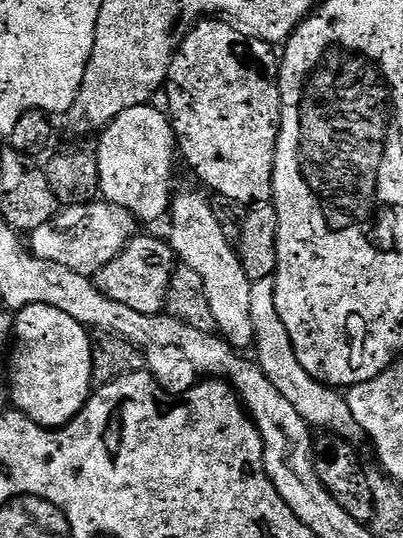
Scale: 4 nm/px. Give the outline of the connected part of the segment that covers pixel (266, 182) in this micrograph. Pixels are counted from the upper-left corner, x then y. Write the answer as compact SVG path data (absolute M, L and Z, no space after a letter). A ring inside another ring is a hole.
M202 18L193 25L193 31L181 42L180 48L173 56L169 67L169 79L167 81L167 93L169 92L168 115L173 121L173 131L179 141L180 153L187 163L193 167L193 172L210 188L210 193L227 194L227 198L235 198L235 202L246 206L268 204L273 199L273 167L275 166L275 154L277 153L277 139L281 133L281 81L279 79L279 56L274 45L266 40L252 35L232 23L221 18Z

